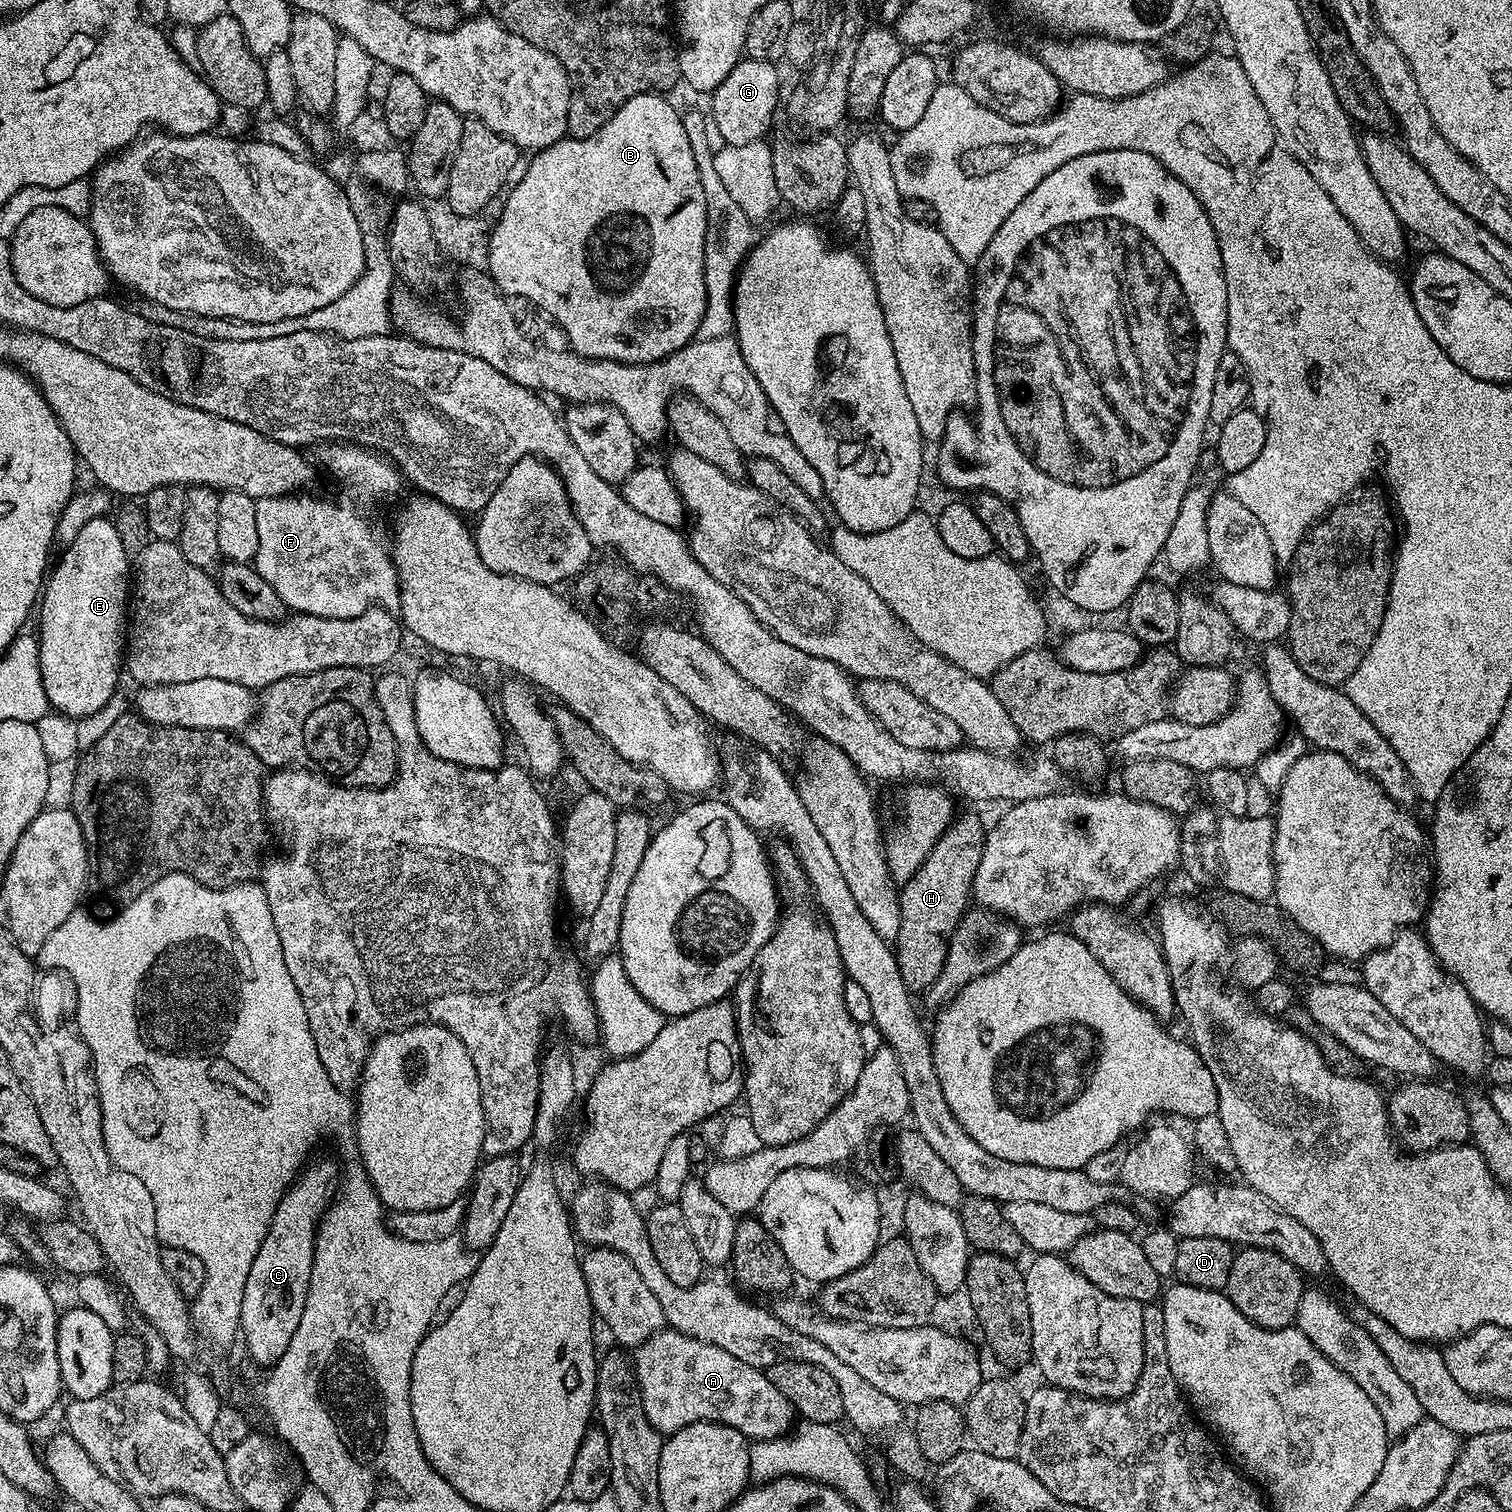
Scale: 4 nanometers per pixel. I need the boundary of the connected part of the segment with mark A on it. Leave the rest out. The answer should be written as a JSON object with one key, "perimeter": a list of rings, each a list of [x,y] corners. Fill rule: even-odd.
{"perimeter":[[[655,1332],[651,1338],[642,1341],[635,1352],[634,1367],[642,1394],[642,1406],[646,1410],[646,1418],[650,1418],[650,1426],[654,1426],[661,1434],[671,1434],[694,1422],[705,1420],[730,1426],[747,1436],[749,1441],[755,1442],[785,1435],[793,1427],[792,1419],[797,1419],[796,1409],[792,1407],[786,1394],[782,1394],[782,1390],[778,1390],[778,1386],[770,1382],[767,1371],[746,1366],[746,1362],[734,1358],[734,1354],[726,1354],[726,1350],[710,1342],[702,1342],[687,1332]]]}

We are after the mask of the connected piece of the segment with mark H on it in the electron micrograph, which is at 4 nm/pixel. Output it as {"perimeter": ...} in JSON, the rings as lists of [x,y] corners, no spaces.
{"perimeter":[[[960,815],[949,825],[940,841],[922,862],[922,866],[913,874],[899,891],[900,897],[900,930],[894,941],[898,970],[902,974],[902,982],[906,982],[908,991],[913,994],[927,993],[932,984],[940,977],[944,964],[947,962],[948,945],[956,929],[960,927],[960,920],[969,911],[972,900],[972,883],[974,874],[978,874],[978,862],[982,862],[982,850],[986,824],[976,816]]]}

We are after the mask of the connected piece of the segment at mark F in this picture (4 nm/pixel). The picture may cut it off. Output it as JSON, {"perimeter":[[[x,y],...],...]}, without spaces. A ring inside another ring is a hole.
{"perimeter":[[[289,494],[287,496],[271,496],[270,498],[262,498],[256,501],[256,521],[258,522],[258,554],[254,561],[254,567],[258,574],[262,574],[262,578],[266,578],[266,582],[270,582],[270,586],[274,586],[274,590],[278,593],[278,598],[282,598],[285,609],[291,610],[293,613],[299,614],[305,612],[311,616],[322,616],[324,618],[342,618],[349,620],[358,614],[362,614],[373,606],[377,608],[387,608],[396,610],[400,607],[400,583],[398,582],[398,574],[396,567],[392,561],[392,554],[387,543],[380,541],[378,533],[372,529],[370,521],[364,517],[364,512],[351,500],[350,497],[344,496],[335,504],[332,500],[319,500],[316,496],[304,496],[308,494]]]}

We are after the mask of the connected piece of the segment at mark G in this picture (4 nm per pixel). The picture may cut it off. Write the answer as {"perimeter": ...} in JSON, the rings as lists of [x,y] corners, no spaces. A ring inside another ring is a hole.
{"perimeter":[[[742,58],[734,66],[734,70],[730,70],[730,74],[726,74],[726,82],[722,82],[722,86],[718,86],[716,91],[711,93],[712,100],[712,116],[710,112],[710,120],[714,125],[714,132],[717,137],[721,136],[721,141],[730,146],[746,146],[755,140],[764,140],[767,137],[768,127],[772,124],[772,119],[776,116],[776,107],[781,107],[782,96],[780,100],[780,76],[776,73],[777,65],[771,60],[749,60]]]}

